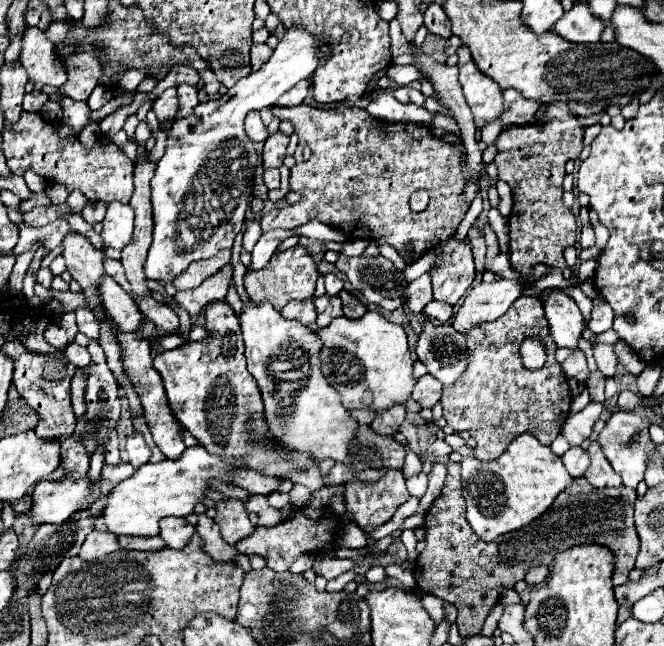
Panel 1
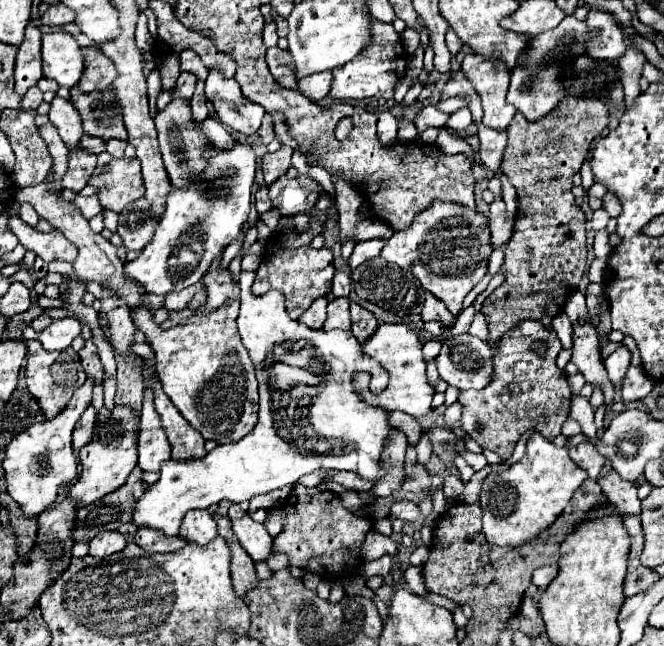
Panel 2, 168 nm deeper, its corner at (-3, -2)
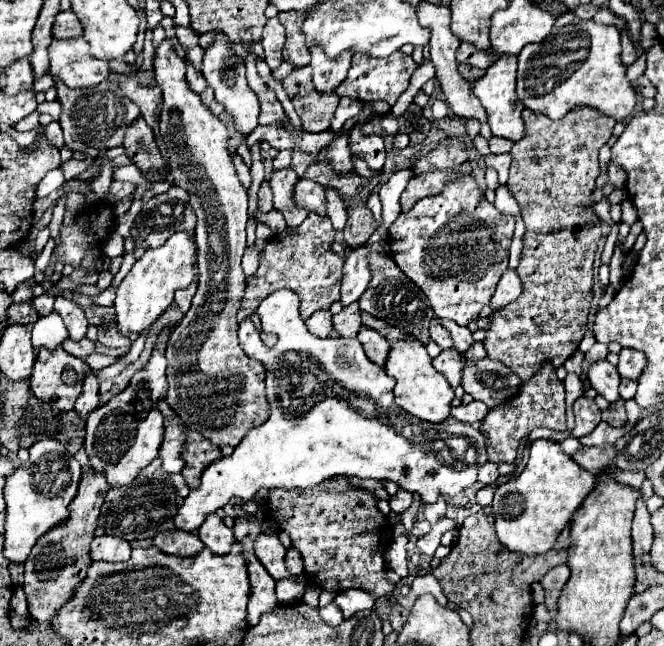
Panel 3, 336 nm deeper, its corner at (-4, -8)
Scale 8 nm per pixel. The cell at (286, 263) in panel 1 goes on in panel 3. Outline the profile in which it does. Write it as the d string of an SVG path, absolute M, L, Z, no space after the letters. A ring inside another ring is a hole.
M309 212L309 216L299 228L287 228L287 236L283 232L275 234L263 248L257 272L247 278L247 288L239 310L239 322L251 318L257 312L261 300L279 288L289 288L301 296L303 320L307 320L315 310L329 308L333 302L337 302L341 296L339 284L343 278L342 268L345 260L331 250L333 238L335 230L331 226L331 220L315 212Z

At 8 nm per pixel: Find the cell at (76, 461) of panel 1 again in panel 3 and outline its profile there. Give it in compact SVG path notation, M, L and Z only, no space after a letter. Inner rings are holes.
M89 372L89 374L85 376L83 392L81 392L81 396L77 398L75 410L79 412L81 418L87 418L89 412L93 412L97 406L99 406L99 382L95 380L95 374Z

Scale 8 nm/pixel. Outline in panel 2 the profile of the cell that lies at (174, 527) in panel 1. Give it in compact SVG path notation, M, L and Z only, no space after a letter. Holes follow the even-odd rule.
M192 510L182 520L182 530L178 534L184 542L198 542L208 544L212 538L216 538L216 522L206 510Z

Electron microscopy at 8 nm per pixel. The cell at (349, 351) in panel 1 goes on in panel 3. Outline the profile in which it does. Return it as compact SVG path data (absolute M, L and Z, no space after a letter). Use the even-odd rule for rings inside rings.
M399 340L393 344L385 372L395 378L395 404L399 408L405 408L409 414L439 424L451 416L451 402L455 398L451 384L447 378L443 378L433 366L431 366L431 356L425 350L425 344L421 340Z

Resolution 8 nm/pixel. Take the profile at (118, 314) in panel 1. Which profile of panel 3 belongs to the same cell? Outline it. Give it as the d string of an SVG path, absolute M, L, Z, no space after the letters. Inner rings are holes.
M165 38L155 50L155 80L163 90L163 114L159 132L169 146L169 164L171 164L171 182L181 186L191 196L191 206L197 214L195 242L199 246L197 266L199 266L199 288L193 298L189 312L183 316L181 324L175 326L167 344L167 402L179 412L179 418L187 424L189 430L201 432L217 446L235 446L243 440L251 428L261 426L269 416L269 402L265 396L265 366L259 360L249 358L239 346L237 338L237 310L245 292L245 274L241 268L241 258L245 250L245 224L247 224L247 192L239 182L233 160L227 150L227 128L225 124L209 112L201 102L201 96L195 94L185 80L185 62L179 58L171 46L171 40Z

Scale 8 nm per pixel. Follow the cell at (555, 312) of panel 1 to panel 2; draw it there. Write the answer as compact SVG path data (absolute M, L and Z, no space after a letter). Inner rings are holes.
M576 322L572 326L572 362L584 374L588 384L602 388L604 404L610 406L614 398L614 384L608 380L604 364L600 360L598 332L588 322Z

